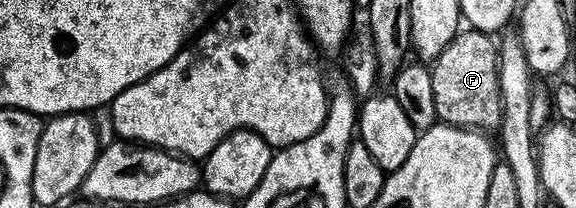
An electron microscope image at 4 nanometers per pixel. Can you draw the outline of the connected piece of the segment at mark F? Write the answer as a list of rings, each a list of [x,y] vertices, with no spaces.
[[[472,27],[462,28],[443,47],[436,61],[431,65],[431,88],[435,91],[435,111],[438,122],[447,125],[459,125],[464,129],[497,131],[501,128],[501,92],[499,91],[499,45],[490,34],[480,33]]]

